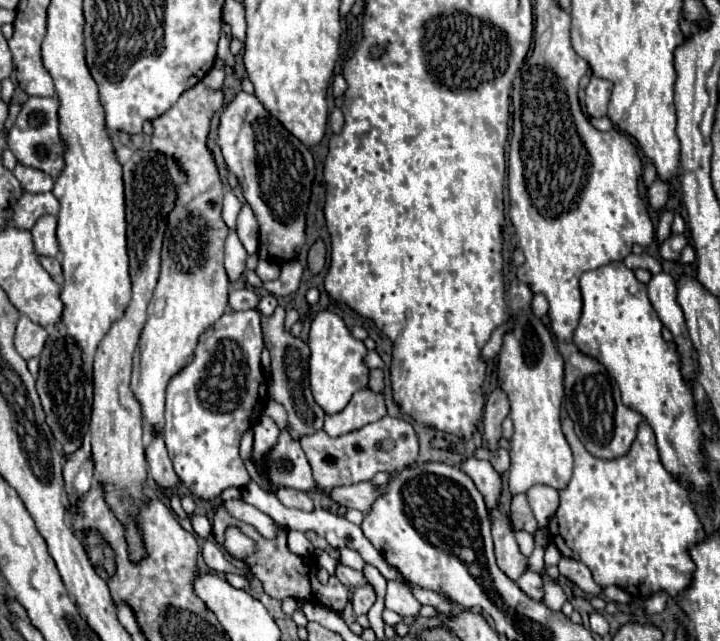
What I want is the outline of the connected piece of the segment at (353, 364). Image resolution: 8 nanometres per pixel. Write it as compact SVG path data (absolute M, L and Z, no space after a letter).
M321 310L317 312L317 318L313 318L311 332L309 332L309 348L311 348L309 380L311 380L311 392L315 396L315 402L327 414L341 412L349 404L351 396L357 390L367 388L369 384L369 368L365 364L367 348L361 340L353 338L345 320L329 310Z

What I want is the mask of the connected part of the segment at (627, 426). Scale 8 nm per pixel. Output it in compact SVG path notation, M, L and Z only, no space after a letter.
M573 352L565 362L565 408L569 418L575 422L575 434L595 458L613 460L629 452L643 416L627 408L621 400L617 382L609 372L593 358Z

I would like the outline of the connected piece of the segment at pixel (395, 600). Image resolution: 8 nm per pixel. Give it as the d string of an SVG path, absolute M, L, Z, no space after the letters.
M389 580L387 582L387 596L385 596L385 606L389 610L395 610L399 616L415 616L421 608L421 604L413 598L413 594L399 582Z

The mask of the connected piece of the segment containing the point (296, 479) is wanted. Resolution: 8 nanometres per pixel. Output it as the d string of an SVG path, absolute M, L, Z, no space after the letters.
M283 434L277 446L267 456L267 478L277 486L289 486L303 492L315 490L315 480L311 478L311 466L297 440Z

